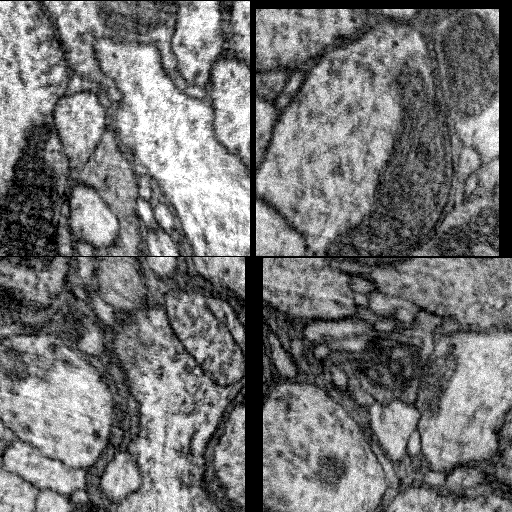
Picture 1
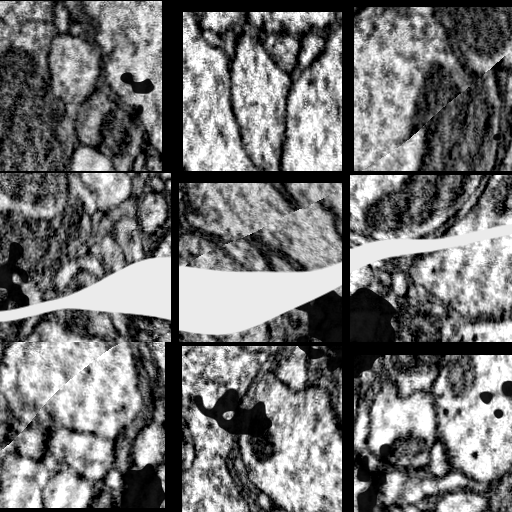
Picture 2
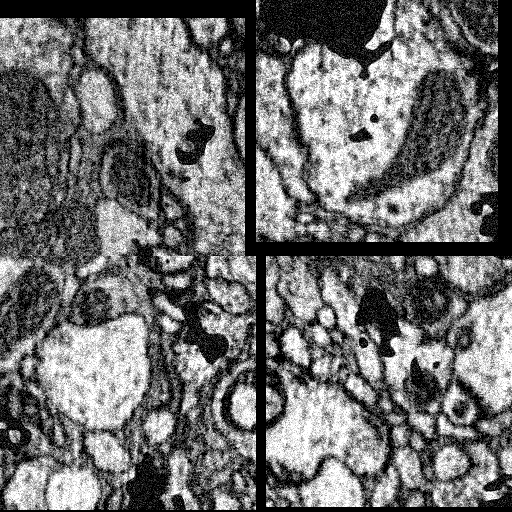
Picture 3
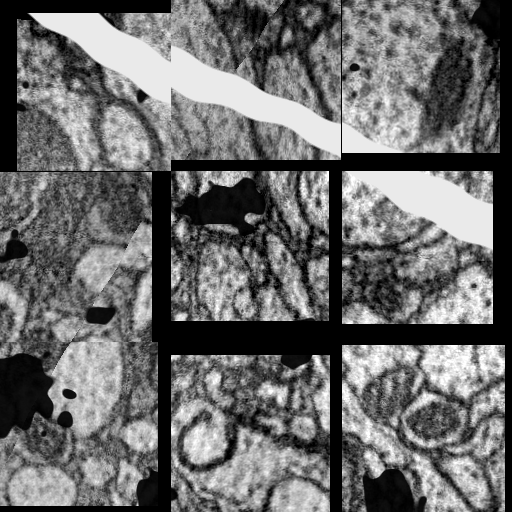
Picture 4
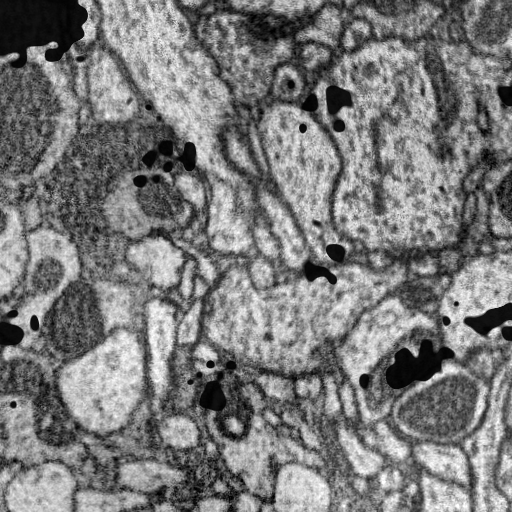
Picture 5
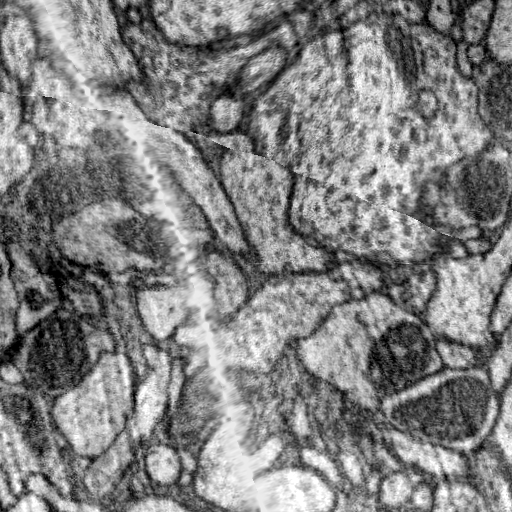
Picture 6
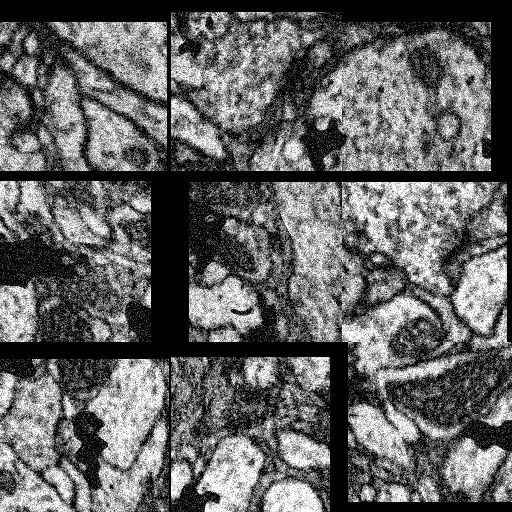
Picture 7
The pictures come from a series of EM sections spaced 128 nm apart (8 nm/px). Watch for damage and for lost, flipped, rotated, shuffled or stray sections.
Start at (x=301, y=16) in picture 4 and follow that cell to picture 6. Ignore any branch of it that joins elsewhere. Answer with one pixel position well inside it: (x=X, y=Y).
(x=266, y=65)

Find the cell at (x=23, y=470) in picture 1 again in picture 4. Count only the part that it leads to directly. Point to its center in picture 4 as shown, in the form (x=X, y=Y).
(x=96, y=472)

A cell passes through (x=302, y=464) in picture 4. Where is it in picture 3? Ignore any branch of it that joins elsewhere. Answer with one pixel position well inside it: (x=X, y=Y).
(x=320, y=421)

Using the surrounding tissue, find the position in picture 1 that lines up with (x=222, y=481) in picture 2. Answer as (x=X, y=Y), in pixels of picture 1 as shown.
(x=181, y=502)

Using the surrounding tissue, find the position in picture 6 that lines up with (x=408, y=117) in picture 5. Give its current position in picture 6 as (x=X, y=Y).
(x=363, y=98)

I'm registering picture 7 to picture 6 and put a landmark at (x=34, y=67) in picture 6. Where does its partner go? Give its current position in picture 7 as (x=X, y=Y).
(x=78, y=95)

